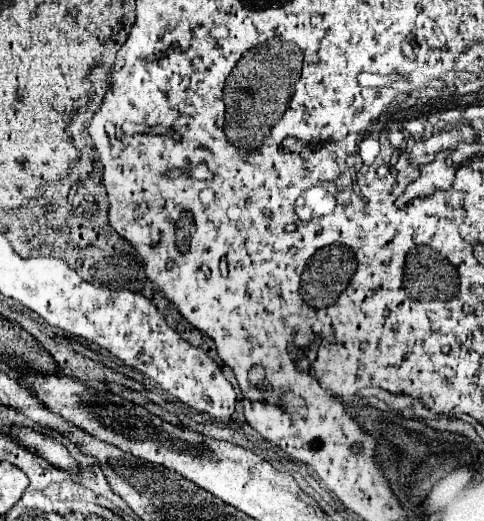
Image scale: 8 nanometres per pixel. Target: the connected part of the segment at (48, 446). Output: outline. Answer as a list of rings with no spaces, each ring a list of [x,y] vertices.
[[[20,428],[20,434],[16,434],[16,436],[22,442],[36,448],[36,452],[44,460],[48,460],[50,464],[60,466],[60,468],[64,468],[68,472],[80,472],[78,464],[72,460],[72,456],[68,456],[68,450],[62,444],[58,444],[56,440],[52,440],[50,436],[42,436],[42,434],[38,434],[34,430],[28,430],[28,428]]]

